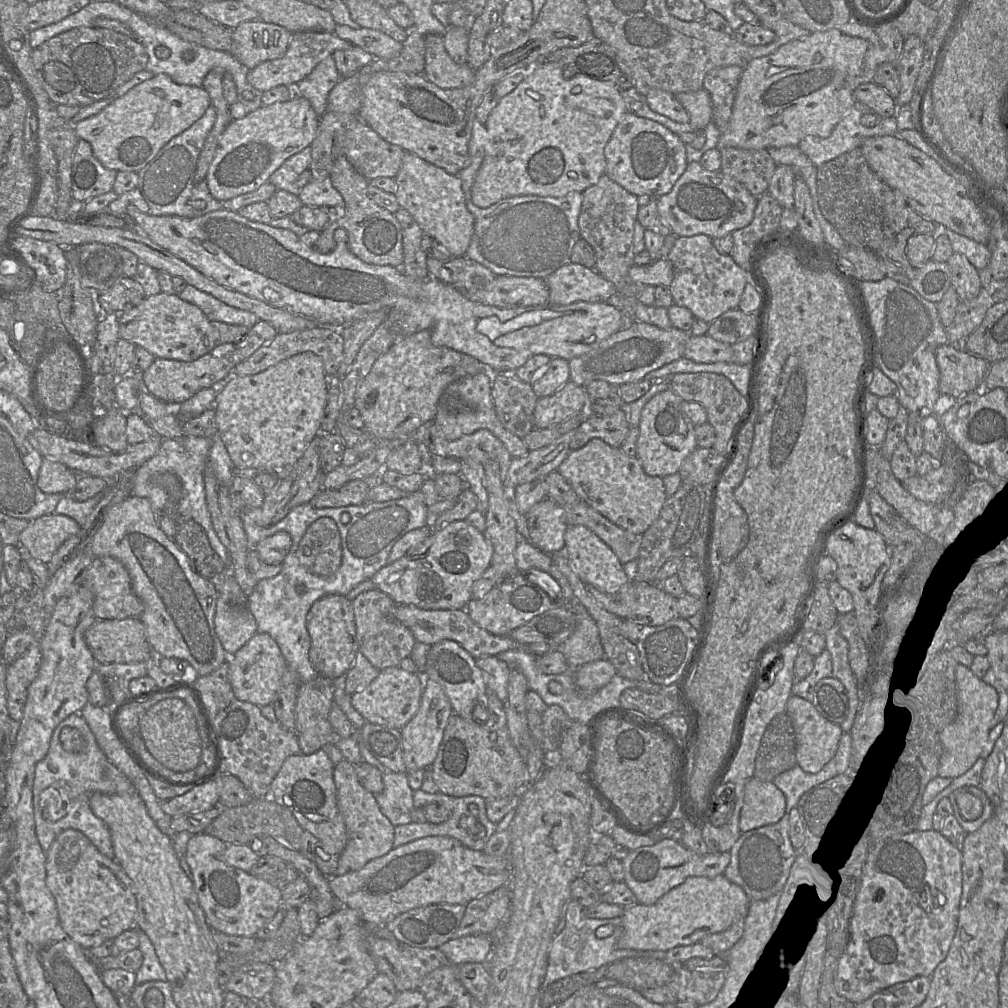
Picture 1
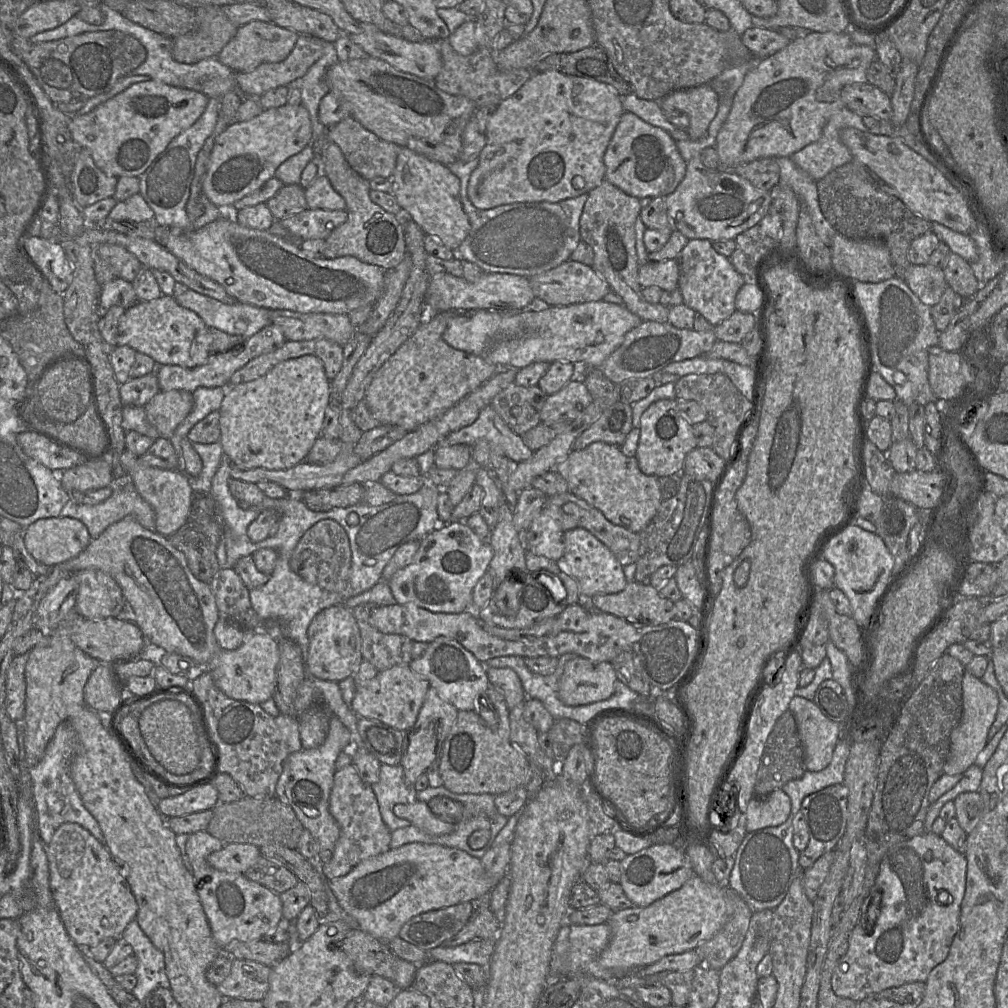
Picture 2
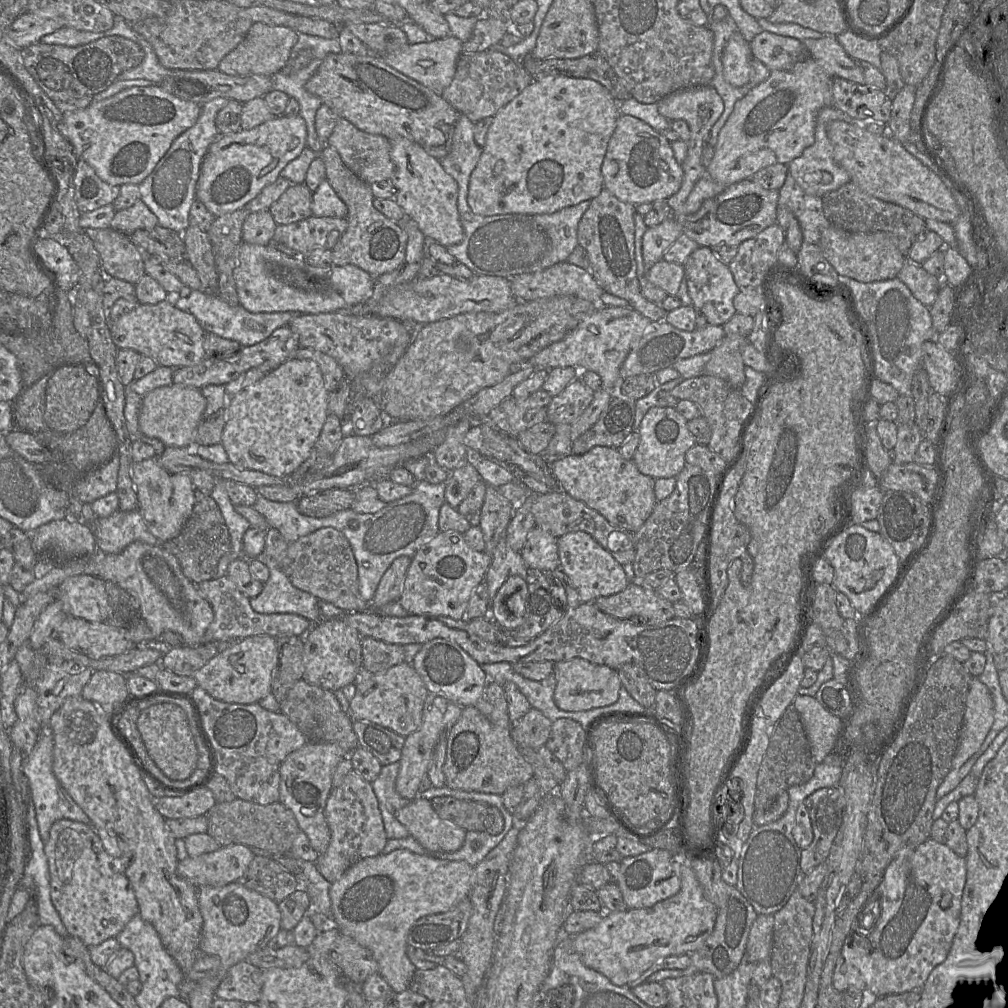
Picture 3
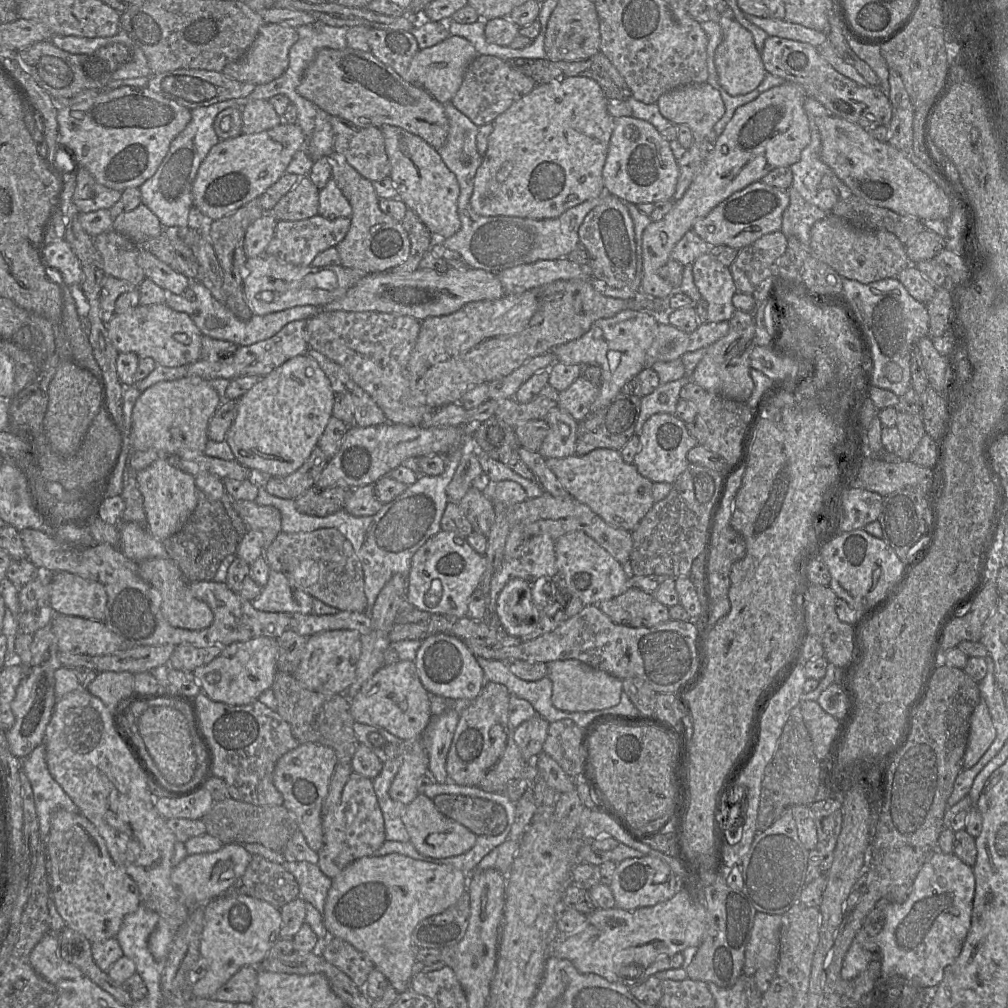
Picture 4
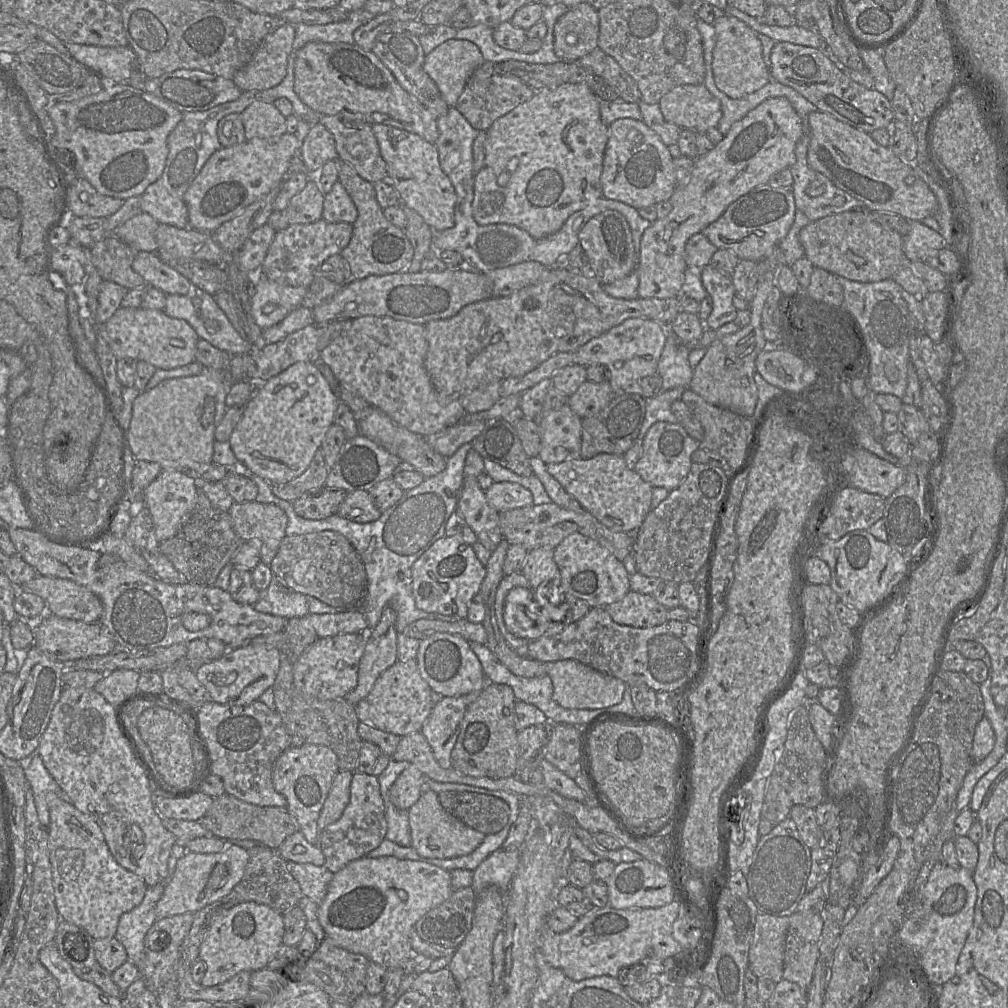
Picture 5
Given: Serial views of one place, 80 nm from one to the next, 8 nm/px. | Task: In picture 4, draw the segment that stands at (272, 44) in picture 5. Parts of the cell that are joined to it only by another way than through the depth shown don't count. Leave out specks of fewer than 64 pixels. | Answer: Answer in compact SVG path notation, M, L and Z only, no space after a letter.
M265 23L259 30L251 47L238 60L227 64L223 73L240 82L262 85L280 77L289 64L289 51L298 40L296 28L279 24Z

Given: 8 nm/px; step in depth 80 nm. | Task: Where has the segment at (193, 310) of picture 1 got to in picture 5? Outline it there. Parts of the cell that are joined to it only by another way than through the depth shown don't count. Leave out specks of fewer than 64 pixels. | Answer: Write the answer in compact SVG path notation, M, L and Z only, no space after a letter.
M120 307L103 326L118 360L132 358L163 370L186 366L195 361L199 340L197 333L187 321L170 317L163 310Z

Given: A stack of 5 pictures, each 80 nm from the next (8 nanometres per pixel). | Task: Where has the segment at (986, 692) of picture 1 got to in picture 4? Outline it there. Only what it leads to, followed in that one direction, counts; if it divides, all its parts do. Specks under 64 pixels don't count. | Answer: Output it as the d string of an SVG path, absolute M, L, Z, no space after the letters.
M981 699L970 717L968 744L963 759L963 769L975 765L989 749L996 737L996 729L986 702Z

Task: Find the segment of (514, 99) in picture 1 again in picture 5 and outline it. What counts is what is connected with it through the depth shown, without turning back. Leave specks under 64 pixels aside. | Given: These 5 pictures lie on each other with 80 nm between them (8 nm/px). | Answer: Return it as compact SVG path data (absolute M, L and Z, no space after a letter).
M567 83L554 88L538 90L531 99L498 118L487 131L484 164L474 176L472 214L477 224L512 224L527 231L535 239L542 239L557 232L569 216L603 196L601 175L603 171L604 151L608 141L608 130L609 125L605 124L601 119L600 100L585 83Z

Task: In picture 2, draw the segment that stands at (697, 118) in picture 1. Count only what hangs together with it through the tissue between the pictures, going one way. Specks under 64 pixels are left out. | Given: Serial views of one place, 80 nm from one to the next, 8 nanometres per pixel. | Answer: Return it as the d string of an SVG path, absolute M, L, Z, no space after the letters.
M709 84L676 90L654 101L659 101L663 111L680 110L687 114L691 140L705 136L719 108L719 96Z

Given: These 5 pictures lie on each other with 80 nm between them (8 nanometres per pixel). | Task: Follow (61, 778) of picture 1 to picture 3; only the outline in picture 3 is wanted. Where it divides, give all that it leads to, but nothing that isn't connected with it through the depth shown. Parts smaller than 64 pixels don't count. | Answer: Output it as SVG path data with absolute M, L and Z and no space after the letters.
M43 728L32 752L23 760L23 771L28 778L30 795L35 806L36 819L42 841L46 843L50 837L50 828L54 822L69 819L91 825L91 820L82 808L72 799L53 773L54 740L52 734Z

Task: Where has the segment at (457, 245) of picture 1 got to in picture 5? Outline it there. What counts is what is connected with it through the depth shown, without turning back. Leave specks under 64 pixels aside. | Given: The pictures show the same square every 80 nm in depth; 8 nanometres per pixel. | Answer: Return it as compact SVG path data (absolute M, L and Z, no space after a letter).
M374 124L372 131L381 156L387 166L387 177L399 195L399 202L417 212L433 231L443 231L455 225L455 189L440 167L435 144L419 135L385 125Z

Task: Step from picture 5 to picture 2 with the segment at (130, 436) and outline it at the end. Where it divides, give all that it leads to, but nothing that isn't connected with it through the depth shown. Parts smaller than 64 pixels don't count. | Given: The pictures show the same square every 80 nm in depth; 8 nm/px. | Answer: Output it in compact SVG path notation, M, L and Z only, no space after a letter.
M179 390L160 391L144 406L148 422L166 439L172 437L192 408L192 393Z

